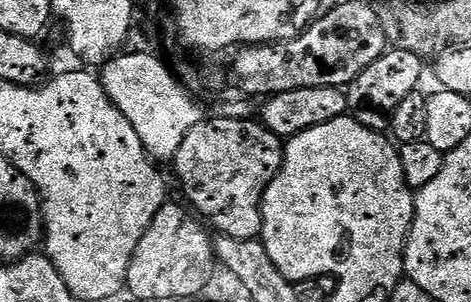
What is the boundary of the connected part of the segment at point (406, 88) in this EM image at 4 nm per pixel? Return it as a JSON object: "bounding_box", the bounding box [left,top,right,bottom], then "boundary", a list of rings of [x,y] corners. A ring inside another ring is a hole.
{"bounding_box":[346,47,424,130],"boundary":[[[398,47],[388,48],[386,53],[369,63],[369,67],[365,67],[365,71],[361,71],[361,75],[357,75],[357,79],[353,79],[350,85],[346,86],[347,113],[365,127],[386,130],[391,124],[391,116],[401,102],[420,88],[423,65],[424,58],[413,55],[413,51],[405,51]]]}

